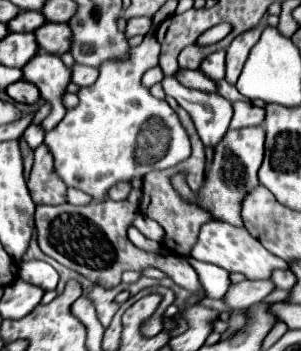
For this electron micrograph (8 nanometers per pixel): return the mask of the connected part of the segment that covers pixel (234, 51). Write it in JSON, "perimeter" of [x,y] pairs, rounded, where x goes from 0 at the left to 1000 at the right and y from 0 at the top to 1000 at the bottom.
{"perimeter":[[[864,68],[857,80],[844,80],[844,85],[831,85],[831,91],[817,91],[817,97],[797,97],[791,108],[777,108],[771,114],[771,125],[757,131],[757,142],[751,142],[751,228],[764,234],[764,239],[784,239],[784,228],[791,228],[791,217],[797,217],[797,205],[804,205],[804,188],[811,188],[811,177],[817,177],[817,165],[824,165],[824,148],[831,148],[831,137],[857,120],[857,108],[864,108],[864,80],[870,80],[877,68]]]}

